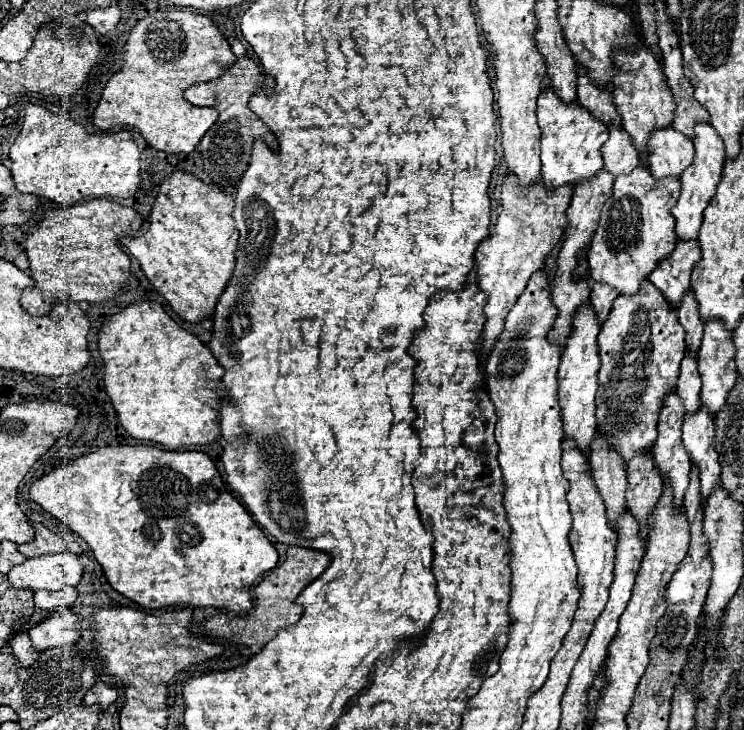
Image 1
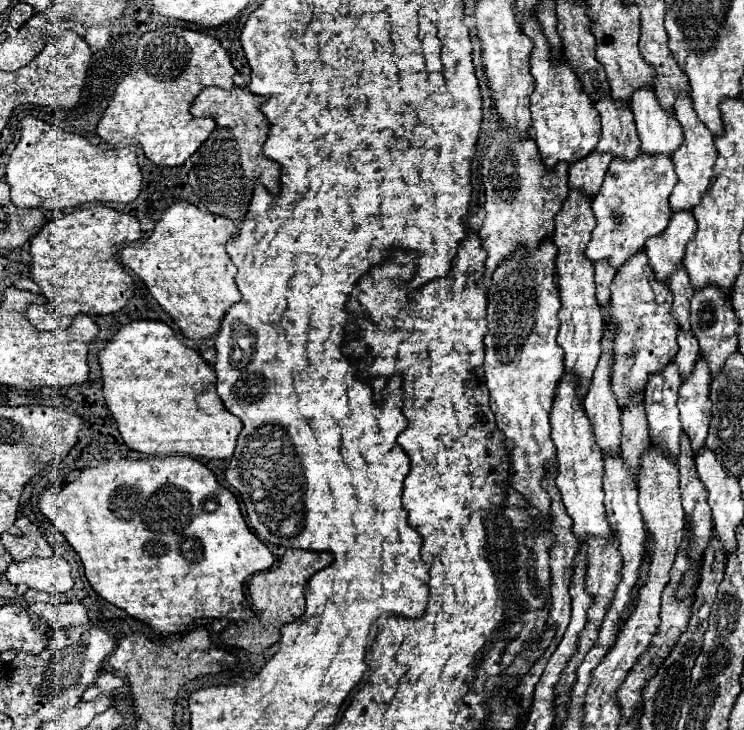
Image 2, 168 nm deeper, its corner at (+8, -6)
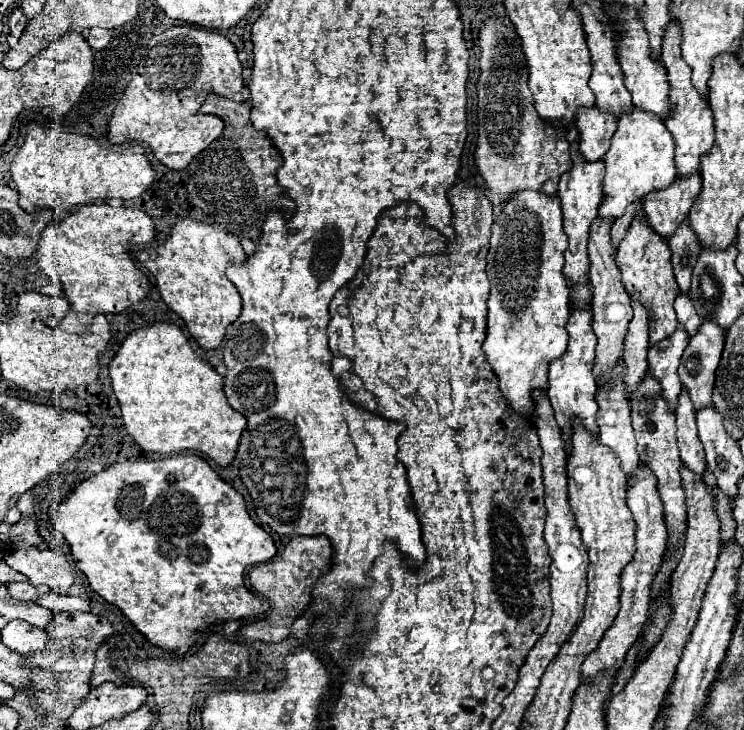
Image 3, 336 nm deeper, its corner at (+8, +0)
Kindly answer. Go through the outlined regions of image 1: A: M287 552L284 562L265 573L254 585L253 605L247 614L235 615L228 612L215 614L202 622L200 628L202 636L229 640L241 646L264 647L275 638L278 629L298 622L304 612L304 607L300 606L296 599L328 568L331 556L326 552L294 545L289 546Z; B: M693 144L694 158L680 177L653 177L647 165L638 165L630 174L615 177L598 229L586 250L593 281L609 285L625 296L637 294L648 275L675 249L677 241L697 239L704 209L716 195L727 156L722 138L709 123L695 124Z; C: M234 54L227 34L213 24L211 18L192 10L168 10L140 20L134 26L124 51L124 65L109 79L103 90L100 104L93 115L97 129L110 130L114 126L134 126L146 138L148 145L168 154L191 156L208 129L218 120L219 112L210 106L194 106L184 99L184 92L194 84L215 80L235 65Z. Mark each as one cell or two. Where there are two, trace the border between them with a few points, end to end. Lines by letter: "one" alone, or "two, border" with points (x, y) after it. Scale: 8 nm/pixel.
A: one
B: two, border (680, 177), (679, 195), (671, 208), (672, 216), (675, 219), (674, 228), (677, 240)
C: one

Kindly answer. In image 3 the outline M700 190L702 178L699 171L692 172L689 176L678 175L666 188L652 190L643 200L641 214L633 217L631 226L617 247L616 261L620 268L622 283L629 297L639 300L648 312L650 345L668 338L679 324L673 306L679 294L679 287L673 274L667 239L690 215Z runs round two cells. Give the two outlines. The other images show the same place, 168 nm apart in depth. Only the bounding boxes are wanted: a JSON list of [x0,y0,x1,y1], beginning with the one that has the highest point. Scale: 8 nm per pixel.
[[642,171,702,239],[616,210,679,345]]

